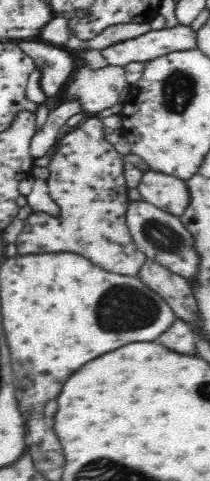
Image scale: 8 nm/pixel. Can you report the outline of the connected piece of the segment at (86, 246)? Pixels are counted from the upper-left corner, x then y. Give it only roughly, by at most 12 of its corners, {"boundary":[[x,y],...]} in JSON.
{"boundary":[[98,117],[62,136],[18,254],[136,276],[123,156]]}

